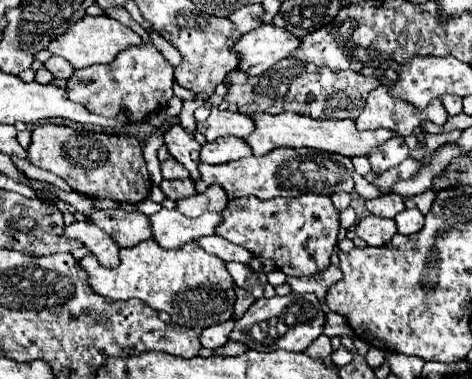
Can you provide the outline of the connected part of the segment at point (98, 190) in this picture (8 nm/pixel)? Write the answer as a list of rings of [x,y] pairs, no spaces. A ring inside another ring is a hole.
[[[42,123],[32,129],[32,143],[26,149],[28,161],[62,177],[72,191],[90,199],[112,199],[118,203],[140,203],[150,195],[152,179],[142,157],[142,147],[132,135],[92,133],[84,129]]]

